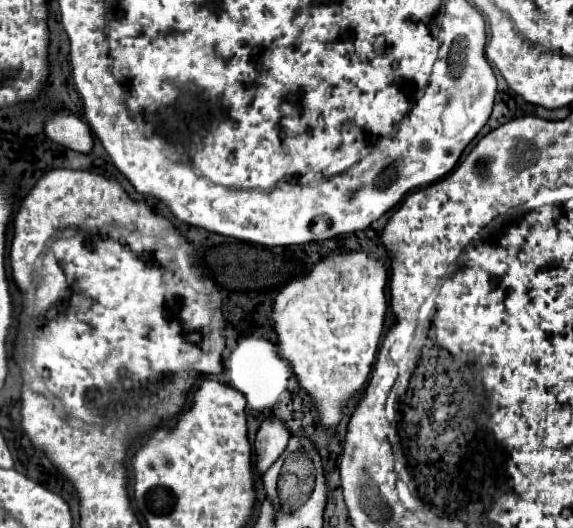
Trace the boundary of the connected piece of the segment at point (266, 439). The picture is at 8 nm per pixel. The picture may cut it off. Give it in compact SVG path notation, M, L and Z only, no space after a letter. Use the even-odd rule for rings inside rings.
M269 416L255 438L255 456L257 456L257 470L263 474L285 450L289 440L289 428L285 420L277 416Z

